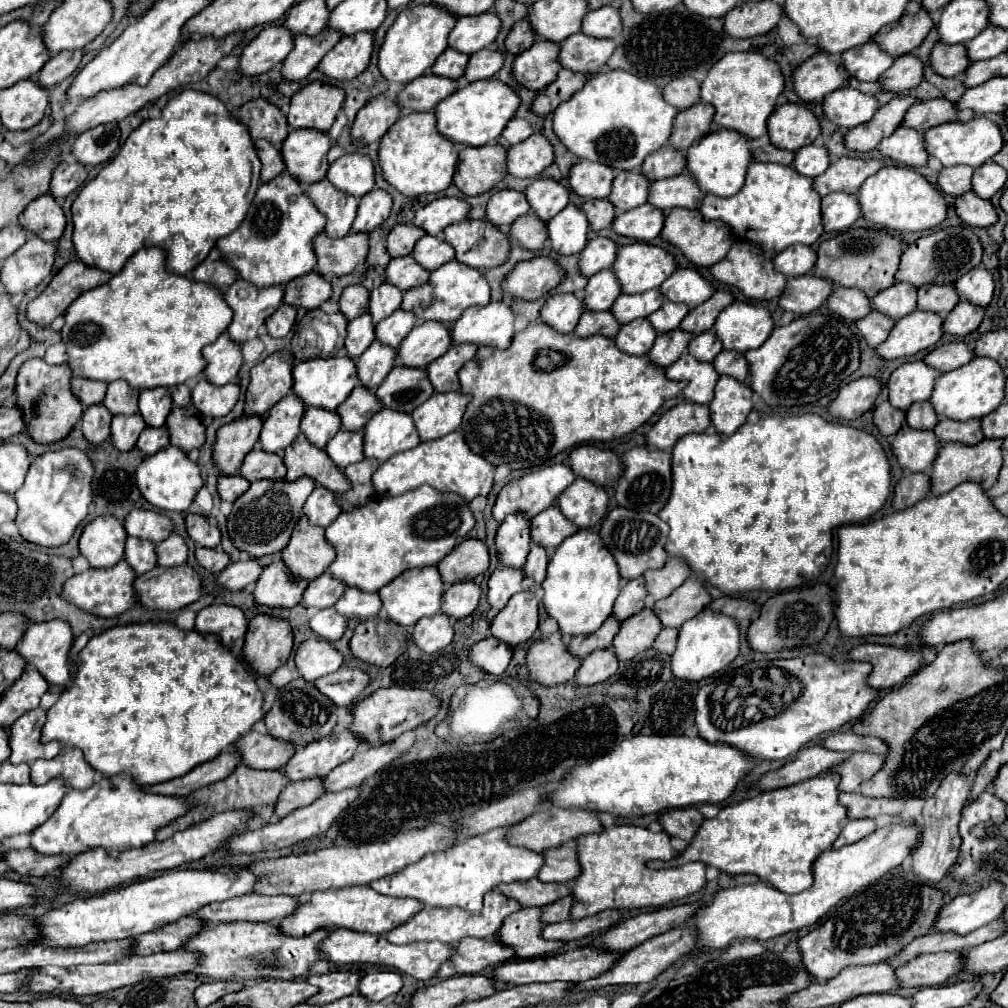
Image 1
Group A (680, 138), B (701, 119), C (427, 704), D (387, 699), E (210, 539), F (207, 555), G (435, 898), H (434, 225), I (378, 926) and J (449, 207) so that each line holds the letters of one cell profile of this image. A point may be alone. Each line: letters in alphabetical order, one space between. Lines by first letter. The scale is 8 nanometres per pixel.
A B
C D
E
F
G
H J
I

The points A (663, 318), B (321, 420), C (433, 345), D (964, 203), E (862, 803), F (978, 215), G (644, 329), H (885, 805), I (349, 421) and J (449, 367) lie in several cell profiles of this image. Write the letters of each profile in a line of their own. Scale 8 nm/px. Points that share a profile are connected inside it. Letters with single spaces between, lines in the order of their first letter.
A
B
C
D F
E H
G
I
J

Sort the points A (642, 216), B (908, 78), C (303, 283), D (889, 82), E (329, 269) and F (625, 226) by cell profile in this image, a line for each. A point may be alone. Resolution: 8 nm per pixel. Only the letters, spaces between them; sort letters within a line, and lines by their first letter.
A F
B D
C
E

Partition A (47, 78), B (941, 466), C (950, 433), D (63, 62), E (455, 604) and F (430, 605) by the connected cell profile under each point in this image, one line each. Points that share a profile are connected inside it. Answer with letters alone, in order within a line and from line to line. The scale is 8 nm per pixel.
A D
B
C
E
F

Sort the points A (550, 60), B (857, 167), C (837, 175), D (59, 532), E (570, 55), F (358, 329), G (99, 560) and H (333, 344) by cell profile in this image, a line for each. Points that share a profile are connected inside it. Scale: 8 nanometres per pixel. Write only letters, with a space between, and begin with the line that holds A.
A
B C
D
E
F
G
H

